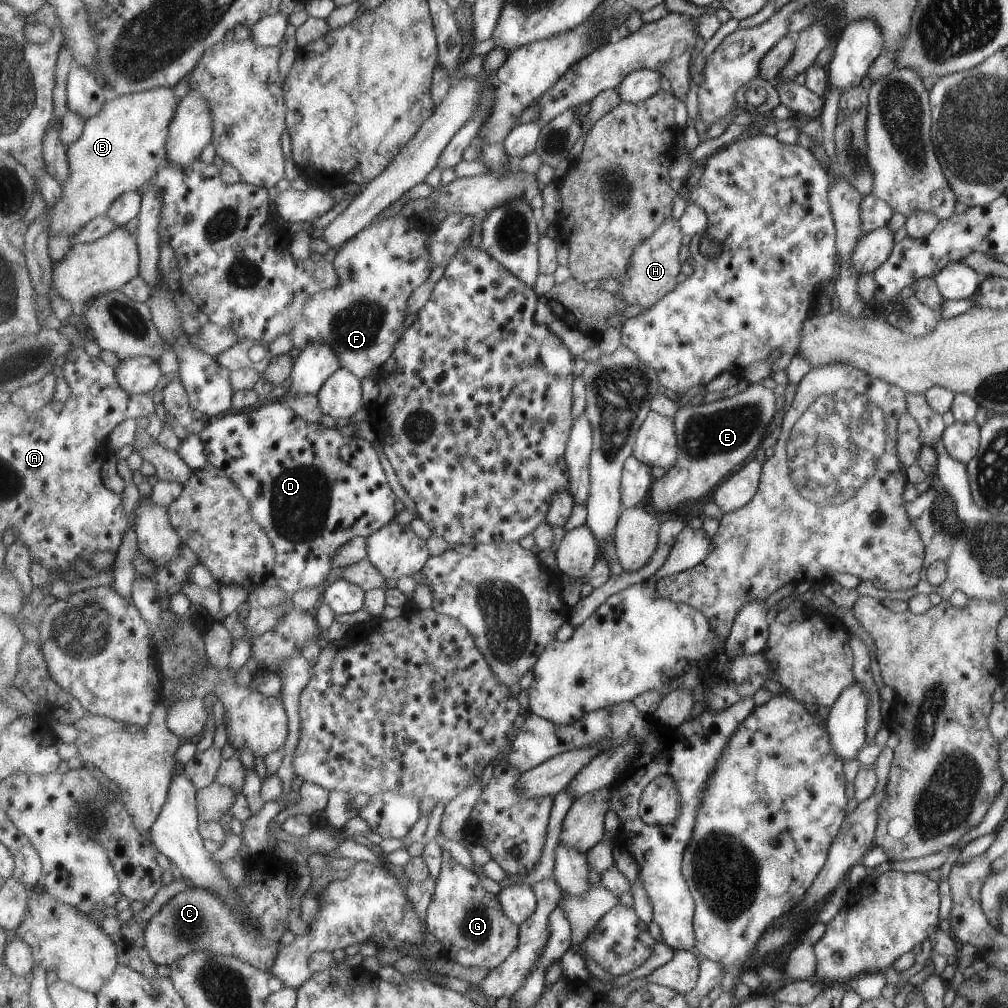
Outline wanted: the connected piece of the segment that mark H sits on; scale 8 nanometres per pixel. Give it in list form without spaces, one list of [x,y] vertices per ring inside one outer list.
[[[675,218],[665,220],[665,224],[659,226],[659,230],[655,230],[655,234],[651,238],[647,238],[647,242],[643,242],[641,246],[637,246],[639,250],[635,250],[635,256],[631,258],[631,266],[627,268],[627,272],[623,276],[619,276],[618,282],[621,283],[621,300],[625,300],[629,305],[638,304],[643,307],[651,307],[667,297],[667,294],[675,291],[679,282],[677,282],[677,274],[681,272],[681,246],[683,246],[683,232],[681,232],[681,224]]]

